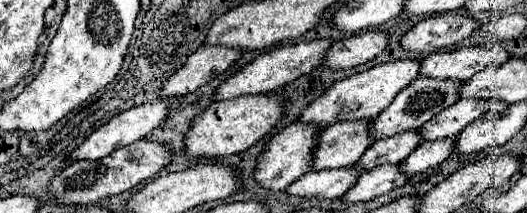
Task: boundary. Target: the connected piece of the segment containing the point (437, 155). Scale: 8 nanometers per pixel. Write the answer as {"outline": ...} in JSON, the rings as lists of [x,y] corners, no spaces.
{"outline":[[[446,138],[446,140],[434,140],[434,142],[422,142],[402,164],[402,172],[406,174],[418,174],[424,172],[426,168],[434,168],[440,162],[444,162],[456,148],[456,138]]]}

